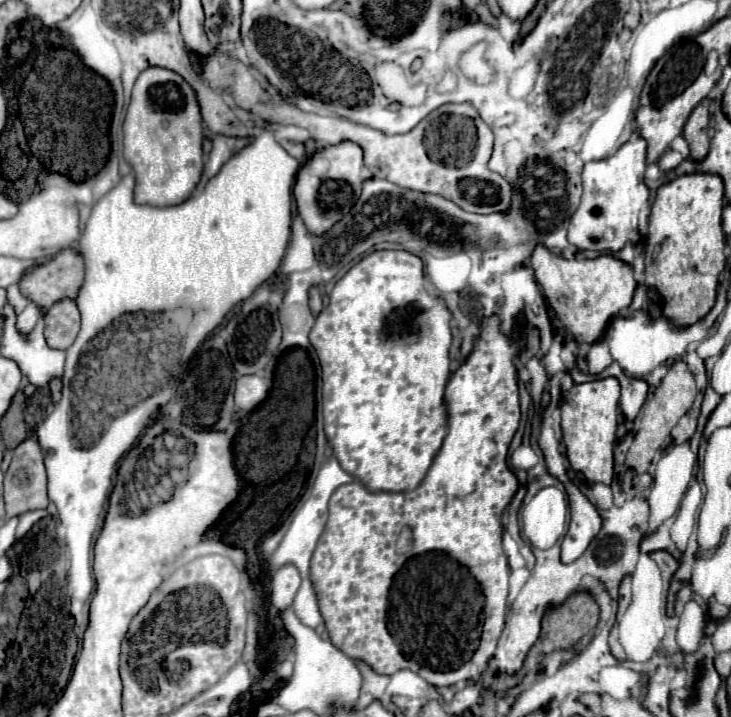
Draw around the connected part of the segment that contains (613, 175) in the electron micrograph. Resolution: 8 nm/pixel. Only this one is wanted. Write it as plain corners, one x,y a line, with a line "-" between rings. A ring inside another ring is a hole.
632,137
608,159
586,163
582,171
584,193
578,211
570,219
568,241
578,249
620,251
636,229
646,238
650,208
645,205
650,203
650,196
656,195
658,190
654,187
652,193
650,183
655,180
654,176
645,176
646,168
646,141
642,137

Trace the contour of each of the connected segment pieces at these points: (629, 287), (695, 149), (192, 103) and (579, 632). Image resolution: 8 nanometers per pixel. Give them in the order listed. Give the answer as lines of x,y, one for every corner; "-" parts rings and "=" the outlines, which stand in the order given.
538,245
530,257
534,275
556,311
564,331
568,331
578,343
594,343
602,337
608,321
630,307
638,281
632,265
612,257
600,255
596,259
568,261
546,247
=
704,99
698,103
698,107
692,111
684,125
684,139
690,145
690,159
702,161
706,157
706,147
708,147
708,119
710,119
710,99
=
160,67
142,71
134,83
124,119
124,159
136,173
136,203
152,207
184,203
202,177
202,137
202,117
194,89
174,71
=
576,591
562,605
548,607
540,633
542,651
550,653
576,645
596,627
598,615
600,609
590,591

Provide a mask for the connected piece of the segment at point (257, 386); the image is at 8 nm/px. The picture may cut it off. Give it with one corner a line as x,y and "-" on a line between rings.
244,375
236,379
236,407
242,411
252,411
256,405
260,405
266,399
268,387
260,375

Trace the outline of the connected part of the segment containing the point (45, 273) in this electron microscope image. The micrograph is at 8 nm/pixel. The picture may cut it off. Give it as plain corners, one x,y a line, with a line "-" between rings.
64,249
52,261
32,267
20,281
20,287
28,299
32,299
42,311
48,311
48,307
64,295
76,297
82,275
82,257
70,249

